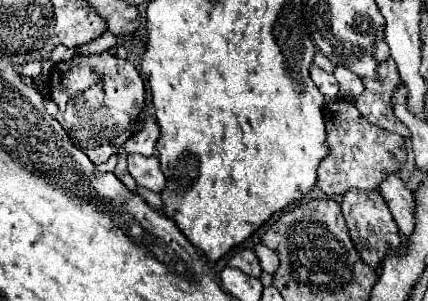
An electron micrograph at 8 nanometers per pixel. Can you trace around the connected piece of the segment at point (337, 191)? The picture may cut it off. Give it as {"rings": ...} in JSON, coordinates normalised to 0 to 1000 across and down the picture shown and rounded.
{"rings":[[[783,332],[759,352],[759,412],[764,412],[764,478],[769,512],[750,532],[741,558],[741,618],[769,658],[797,658],[815,625],[876,631],[886,605],[937,558],[951,525],[946,465],[918,439],[867,419],[829,359],[825,339]]]}

